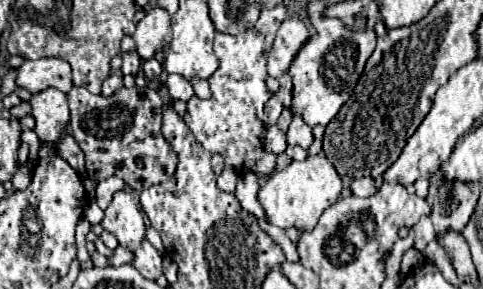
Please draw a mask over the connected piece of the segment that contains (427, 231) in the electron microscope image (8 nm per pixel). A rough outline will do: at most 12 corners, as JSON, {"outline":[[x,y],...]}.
{"outline":[[428,215],[414,225],[414,247],[424,247],[436,237]]}

